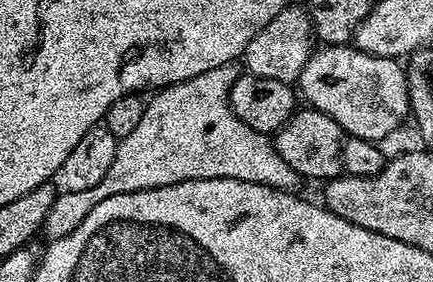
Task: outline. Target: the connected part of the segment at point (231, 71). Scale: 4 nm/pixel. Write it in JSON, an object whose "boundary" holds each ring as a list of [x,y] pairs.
{"boundary":[[[230,63],[223,67],[215,67],[211,71],[203,71],[203,75],[195,75],[195,79],[187,79],[183,83],[167,85],[164,89],[158,89],[145,102],[143,119],[135,126],[131,135],[120,138],[115,151],[114,162],[107,170],[95,187],[87,191],[69,193],[58,192],[57,198],[47,213],[43,226],[43,236],[46,242],[55,239],[63,239],[63,235],[71,235],[87,214],[97,204],[103,203],[103,199],[111,199],[111,195],[127,195],[131,191],[143,191],[155,187],[167,187],[175,183],[183,183],[191,179],[215,179],[226,177],[227,179],[243,179],[247,183],[263,183],[267,187],[275,187],[286,191],[296,190],[299,184],[297,172],[277,153],[277,146],[266,134],[247,127],[235,115],[235,111],[229,106],[229,92],[239,76],[239,69],[236,64]]]}

